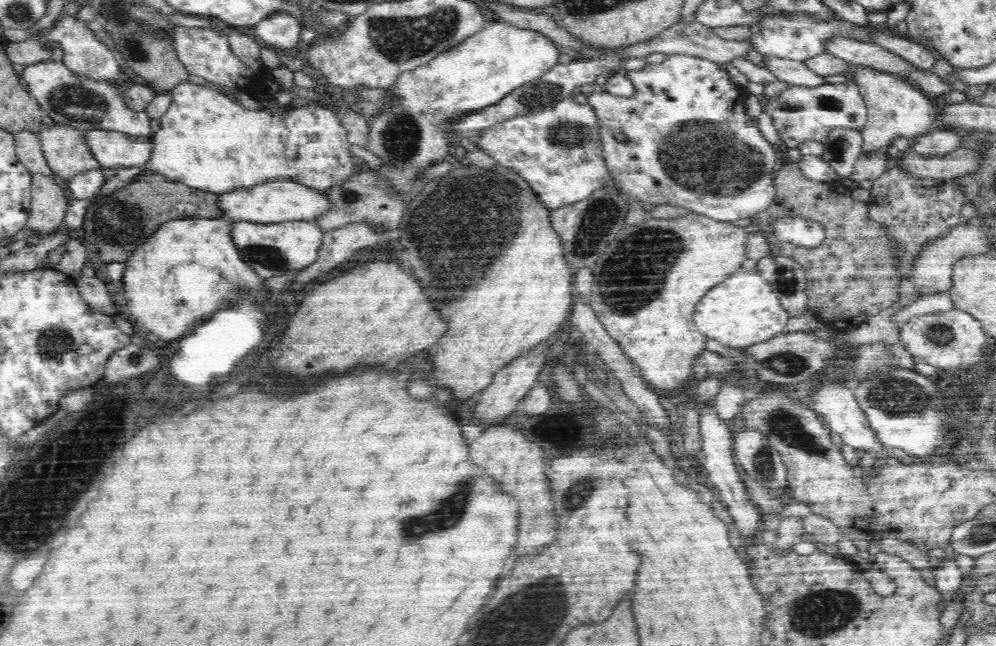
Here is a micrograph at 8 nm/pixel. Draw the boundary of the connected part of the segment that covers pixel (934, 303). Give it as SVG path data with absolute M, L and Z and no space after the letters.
M940 291L926 296L921 296L908 306L901 307L890 320L896 323L904 323L904 320L910 320L913 316L924 315L928 313L946 312L948 308L953 308L953 300L949 291Z

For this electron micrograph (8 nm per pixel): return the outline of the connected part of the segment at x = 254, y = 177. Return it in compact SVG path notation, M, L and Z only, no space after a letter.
M190 81L178 83L170 93L172 104L160 118L160 130L152 134L154 146L150 160L136 167L117 168L116 174L104 181L96 197L74 199L70 202L64 215L65 231L72 232L82 228L88 207L104 196L132 184L134 178L142 174L162 175L169 181L181 182L194 189L219 195L221 192L248 188L273 180L292 180L312 190L325 192L331 186L343 183L359 172L349 147L349 134L340 125L336 113L328 107L296 108L284 105L250 110L224 93Z

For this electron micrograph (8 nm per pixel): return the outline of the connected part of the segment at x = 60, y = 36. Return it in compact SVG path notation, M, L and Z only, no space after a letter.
M64 18L56 30L50 32L50 41L58 42L62 49L64 64L72 72L80 73L94 80L117 81L120 76L121 66L119 65L118 56L112 52L106 43L100 40L100 34L94 36L82 20L76 18Z

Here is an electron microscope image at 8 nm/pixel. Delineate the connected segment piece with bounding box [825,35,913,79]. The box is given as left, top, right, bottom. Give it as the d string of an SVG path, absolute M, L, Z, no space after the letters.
M834 35L827 40L825 52L845 60L849 64L866 65L882 72L889 72L904 79L913 71L901 56L878 46L874 42L865 43L848 37Z

